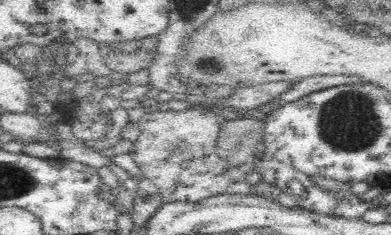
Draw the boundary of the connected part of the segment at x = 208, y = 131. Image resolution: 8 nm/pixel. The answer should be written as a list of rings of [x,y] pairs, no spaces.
[[[201,107],[187,111],[155,111],[143,115],[139,121],[141,135],[129,145],[131,157],[135,159],[142,175],[159,187],[166,203],[199,203],[226,193],[235,176],[232,166],[217,157],[217,140],[223,123],[225,119],[219,113],[205,111]]]

